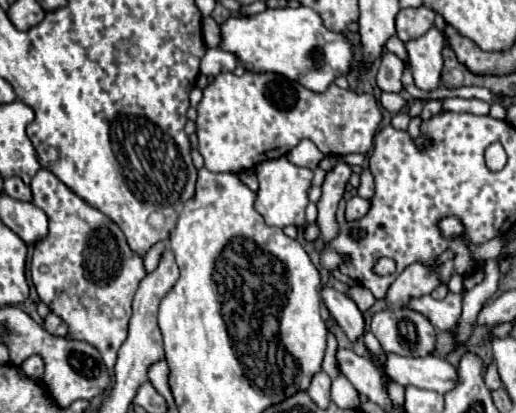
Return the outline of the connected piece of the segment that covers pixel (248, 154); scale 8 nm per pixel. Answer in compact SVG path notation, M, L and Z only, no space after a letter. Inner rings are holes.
M244 72L242 76L218 74L212 84L204 88L204 96L198 104L196 118L196 134L200 140L200 154L204 156L204 168L210 172L242 172L250 170L256 164L272 158L286 156L302 138L308 138L316 144L322 154L366 154L372 148L374 134L382 120L380 106L372 94L356 94L352 90L342 90L336 84L330 84L326 92L312 92L304 86L294 86L296 100L292 104L292 82L278 74L252 74ZM358 120L358 130L340 130Z

